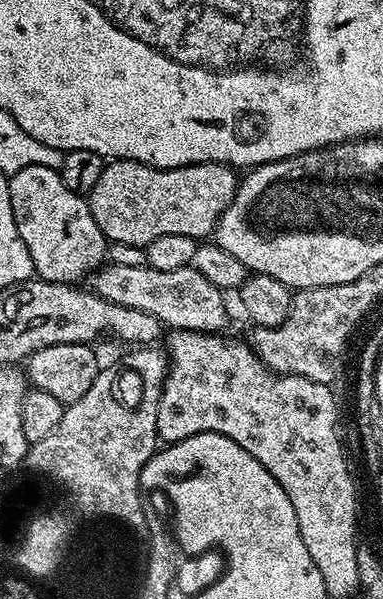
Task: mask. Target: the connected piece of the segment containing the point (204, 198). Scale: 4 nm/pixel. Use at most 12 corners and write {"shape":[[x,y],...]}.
{"shape":[[106,162],[87,202],[109,243],[205,241],[231,205],[228,163]]}

